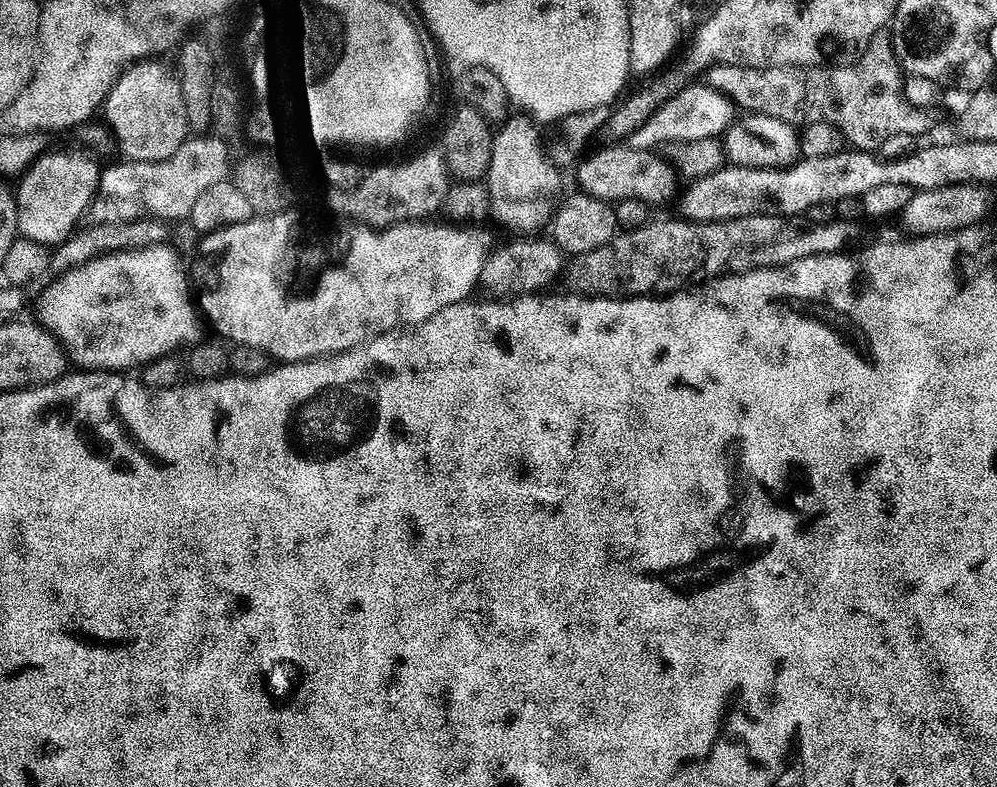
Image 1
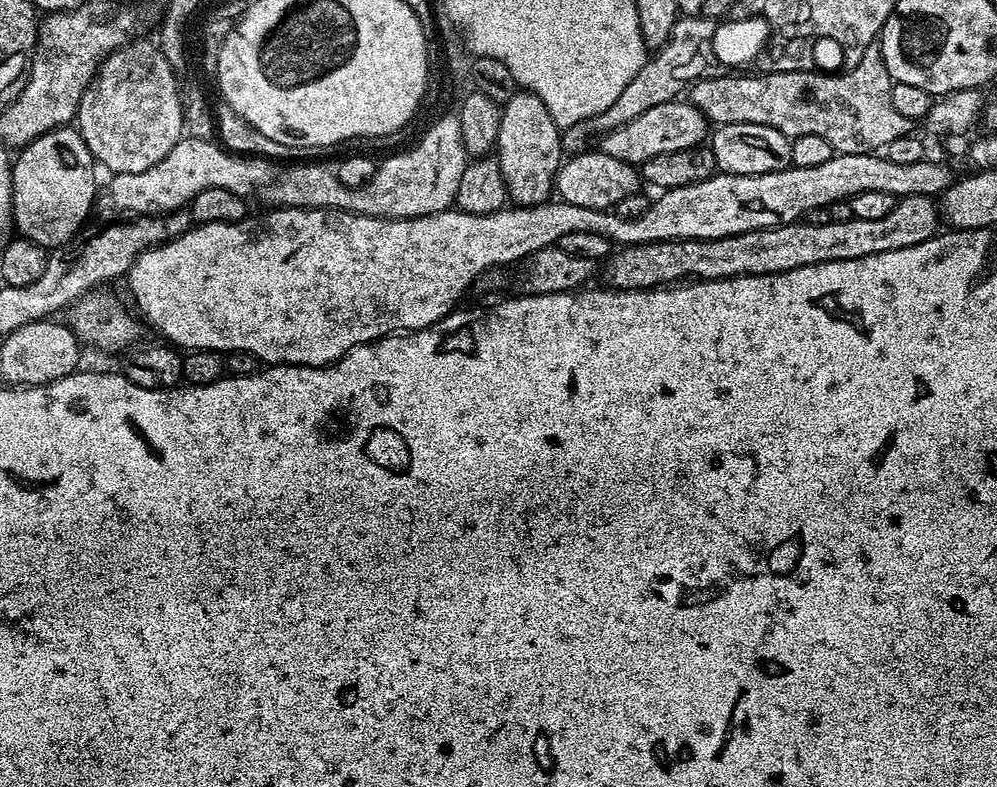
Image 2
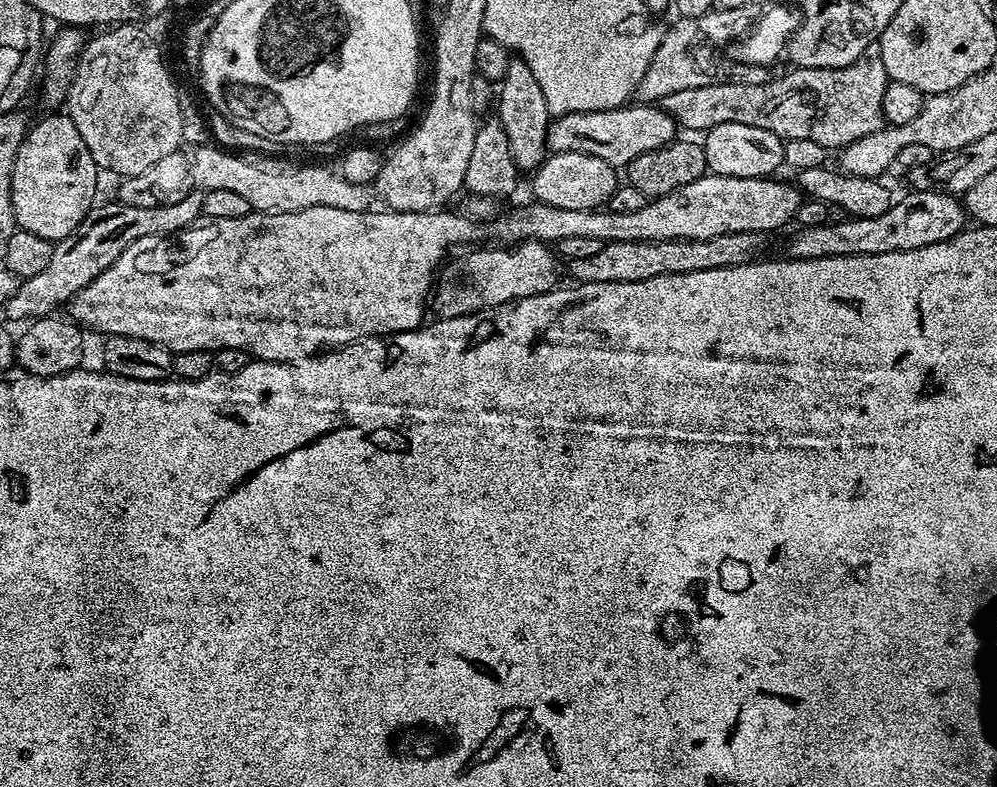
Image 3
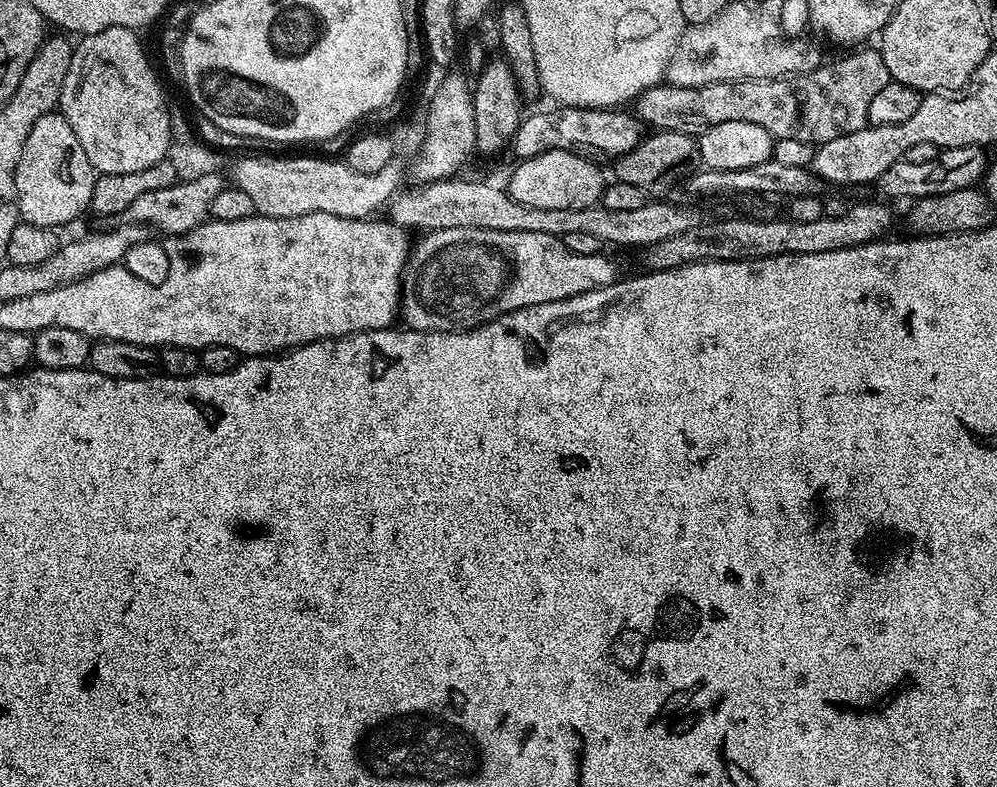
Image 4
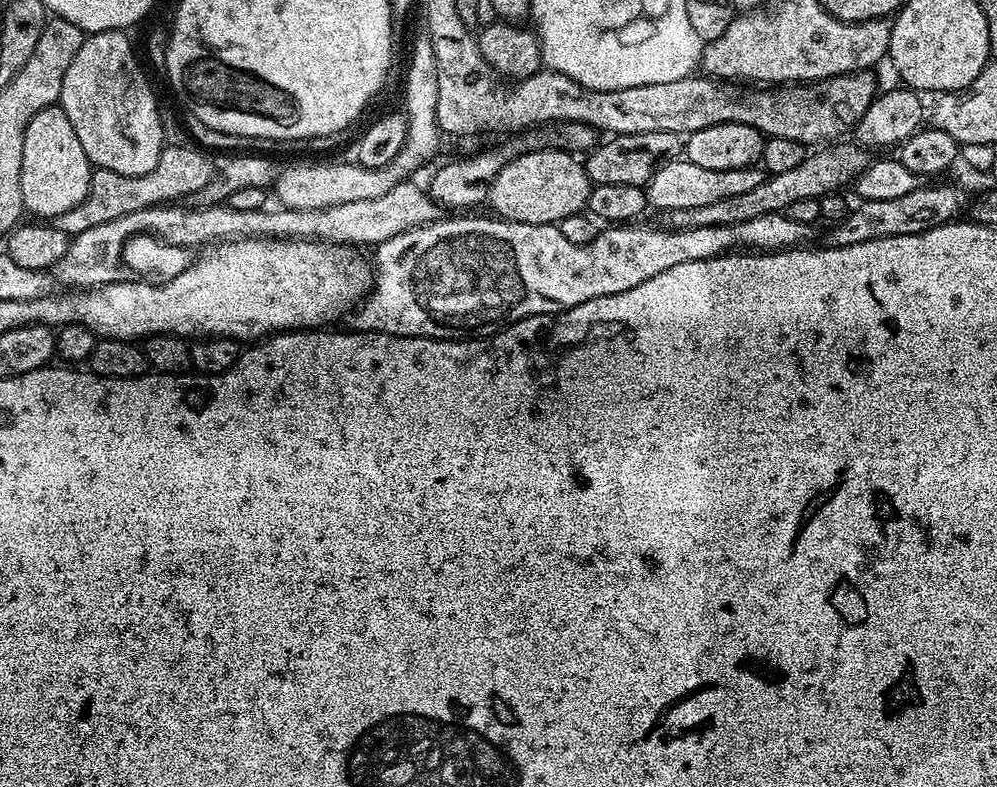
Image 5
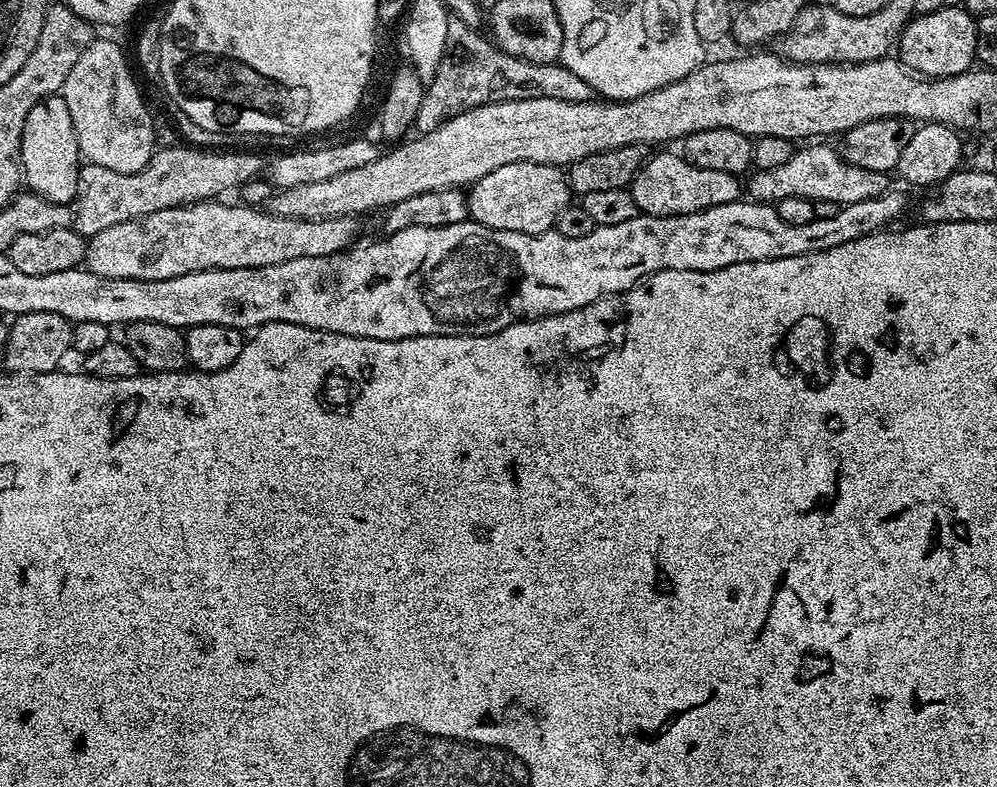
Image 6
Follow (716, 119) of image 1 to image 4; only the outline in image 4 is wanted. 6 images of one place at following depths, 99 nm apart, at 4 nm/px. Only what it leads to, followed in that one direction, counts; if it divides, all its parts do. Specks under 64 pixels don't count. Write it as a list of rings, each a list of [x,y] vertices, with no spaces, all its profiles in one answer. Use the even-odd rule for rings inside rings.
[[[552,107],[556,108],[549,112],[532,112],[529,116],[527,113],[521,119],[510,145],[510,152],[516,155],[517,161],[529,160],[550,150],[566,150],[597,162],[612,162],[616,157],[634,150],[634,146],[641,142],[642,125],[631,111],[615,108]]]

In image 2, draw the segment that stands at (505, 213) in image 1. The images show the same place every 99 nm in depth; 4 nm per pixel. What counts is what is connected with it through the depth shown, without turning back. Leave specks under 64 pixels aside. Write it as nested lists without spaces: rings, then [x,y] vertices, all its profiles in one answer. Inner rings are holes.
[[[518,90],[503,103],[494,154],[499,162],[499,169],[502,170],[503,181],[506,182],[509,201],[513,205],[524,207],[549,201],[554,190],[555,172],[562,163],[564,153],[559,125],[537,95]]]

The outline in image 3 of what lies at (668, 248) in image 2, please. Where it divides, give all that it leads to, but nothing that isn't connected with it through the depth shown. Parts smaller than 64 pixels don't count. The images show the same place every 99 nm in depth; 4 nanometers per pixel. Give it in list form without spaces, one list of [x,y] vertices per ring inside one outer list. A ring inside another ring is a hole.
[[[912,190],[909,193],[901,200],[899,197],[892,203],[890,210],[886,210],[886,214],[878,214],[878,218],[840,218],[830,224],[796,230],[788,240],[787,255],[794,260],[809,260],[831,256],[890,254],[934,246],[934,242],[946,242],[964,231],[964,205],[953,193],[943,190]]]

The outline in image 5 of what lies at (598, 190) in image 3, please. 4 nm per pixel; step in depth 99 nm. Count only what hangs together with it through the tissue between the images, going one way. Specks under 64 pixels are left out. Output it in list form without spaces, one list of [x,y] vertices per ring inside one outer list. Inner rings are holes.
[[[544,146],[541,152],[526,151],[502,166],[490,186],[486,204],[501,220],[559,225],[562,218],[570,218],[570,214],[587,209],[593,187],[583,163],[573,153]]]

